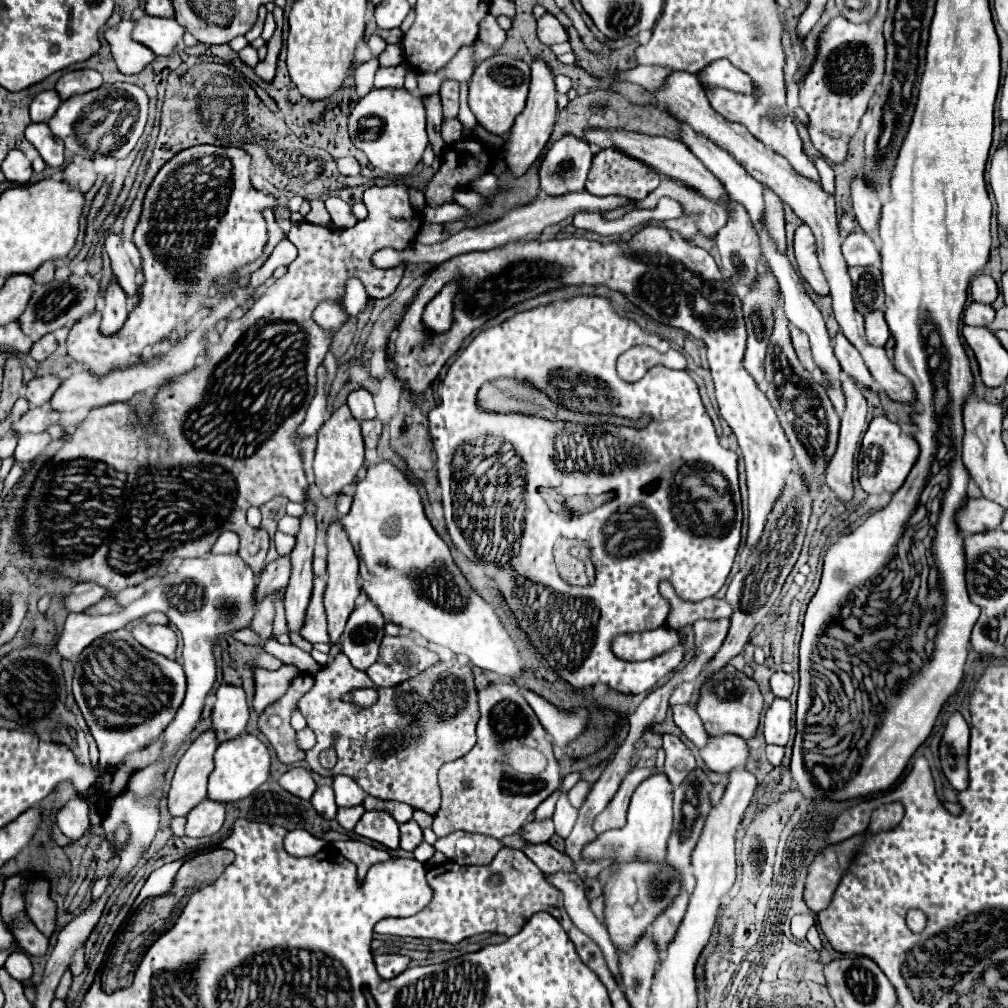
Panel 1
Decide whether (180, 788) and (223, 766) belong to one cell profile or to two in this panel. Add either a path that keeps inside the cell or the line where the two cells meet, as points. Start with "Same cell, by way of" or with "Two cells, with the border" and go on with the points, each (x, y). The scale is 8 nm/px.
Two cells, with the border (207, 797), (208, 778), (210, 777), (212, 770), (214, 769), (214, 754), (218, 749), (219, 743)

